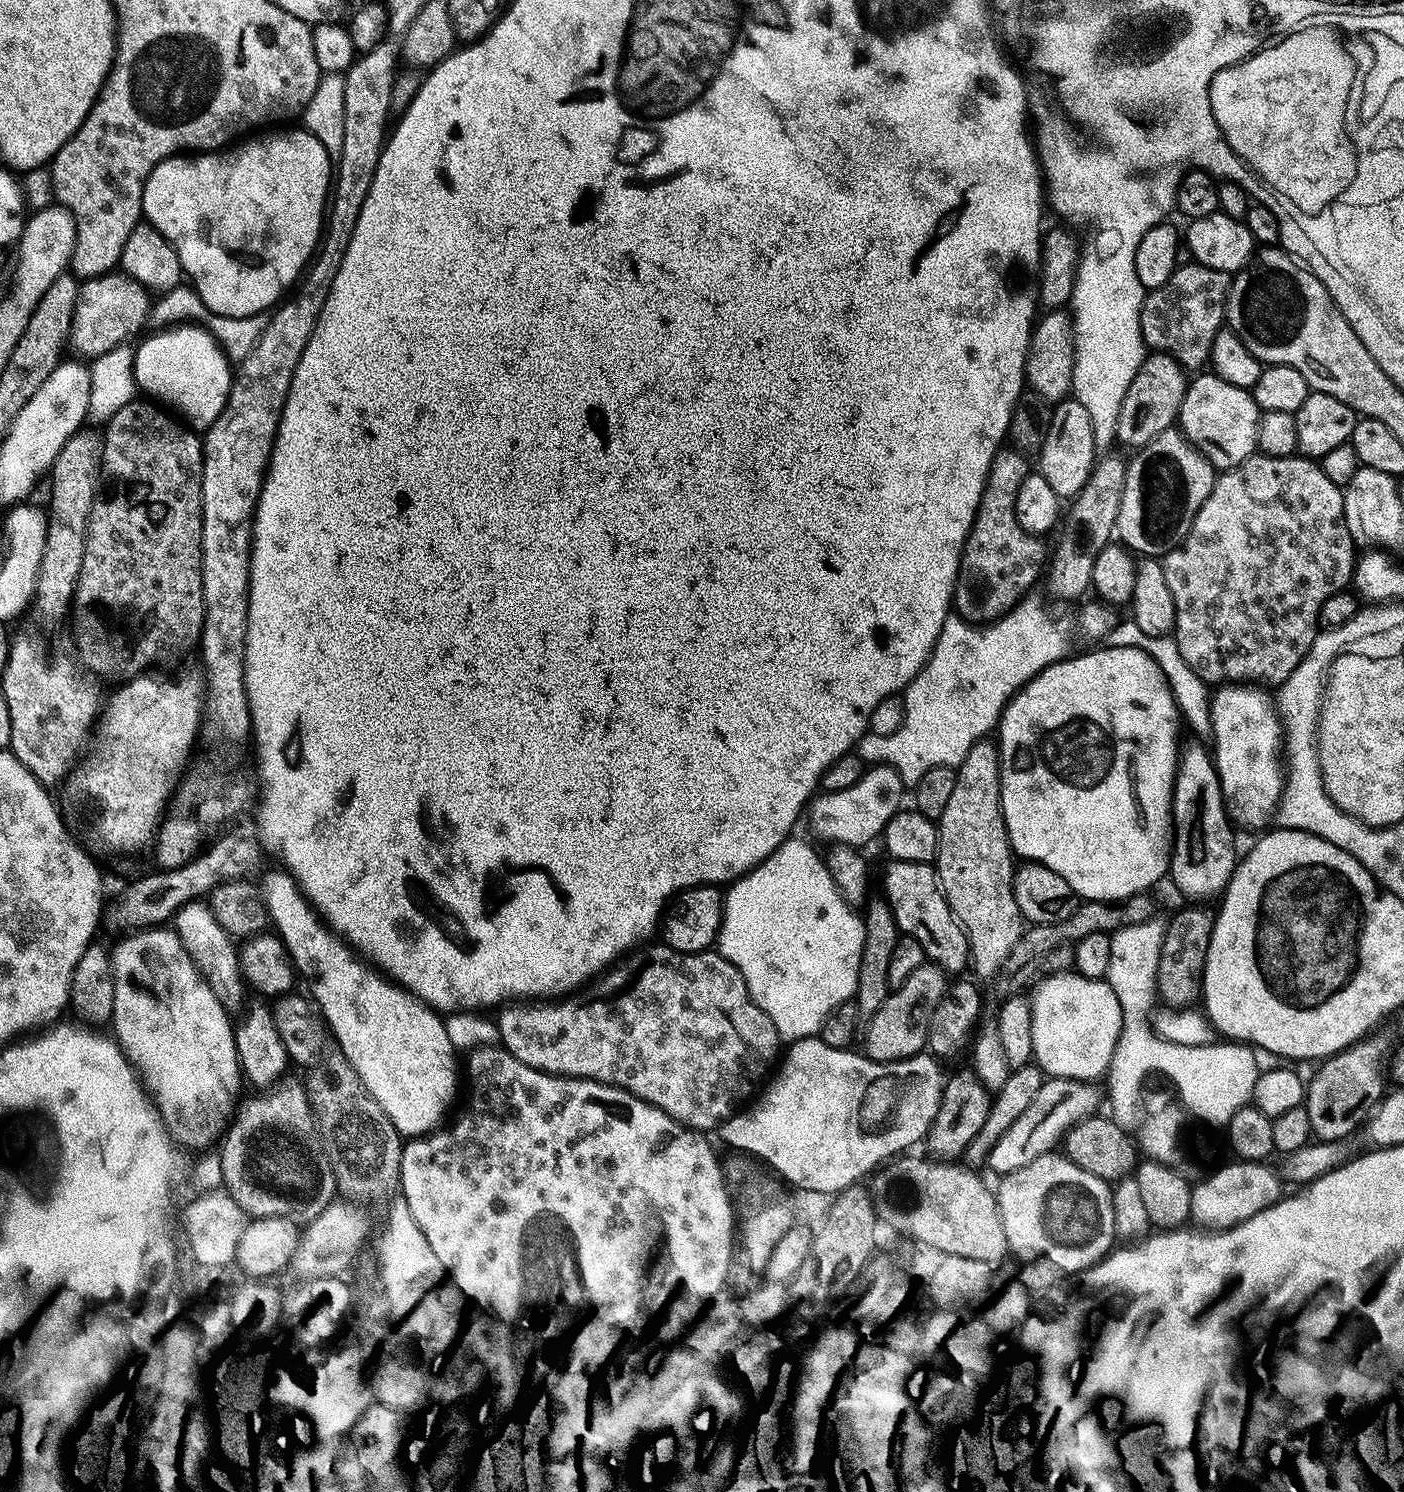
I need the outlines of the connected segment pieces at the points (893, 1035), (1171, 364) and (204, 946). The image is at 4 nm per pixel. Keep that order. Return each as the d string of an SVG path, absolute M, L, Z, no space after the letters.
M927 962L921 964L922 966L914 966L909 971L911 974L902 988L891 991L869 1017L871 1020L864 1036L862 1050L870 1059L881 1064L904 1062L922 1048L925 1049L928 1030L916 1022L916 1017L920 1014L918 1008L935 1009L947 992L948 979L946 980L947 975L942 968Z
M1164 352L1145 355L1138 374L1130 382L1122 398L1122 410L1118 410L1116 440L1131 450L1139 450L1152 441L1155 436L1177 423L1180 407L1184 401L1186 387L1185 371L1172 356Z
M199 900L183 905L179 909L176 922L176 932L180 938L179 947L182 960L188 965L188 971L196 977L196 981L204 987L204 991L216 1001L217 1008L226 1014L229 1025L235 1026L250 1013L250 1006L244 1000L236 1004L236 991L242 987L242 977L239 966L239 949L233 944L231 933L219 929L213 924L210 915L203 909Z

